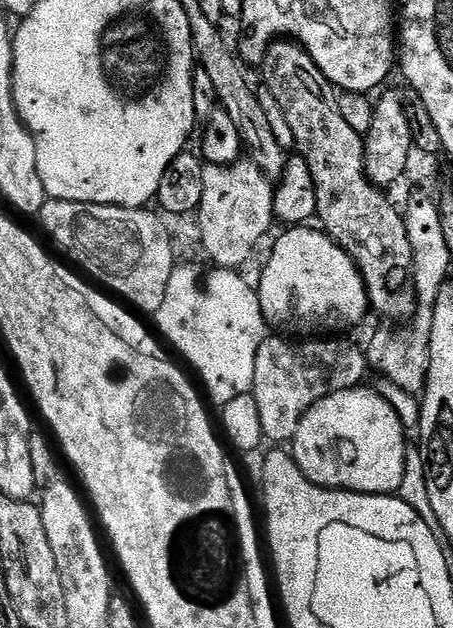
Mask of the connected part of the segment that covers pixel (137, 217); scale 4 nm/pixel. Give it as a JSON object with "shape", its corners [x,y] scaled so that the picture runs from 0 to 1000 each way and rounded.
{"shape":[[[110,315],[88,333],[84,352],[104,376],[174,420],[163,419],[188,438],[199,436],[214,451],[241,447],[241,463],[260,462],[276,482],[287,481],[322,503],[336,503],[373,467],[389,416],[364,357],[331,336],[316,330],[267,333]]]}

